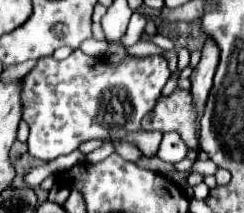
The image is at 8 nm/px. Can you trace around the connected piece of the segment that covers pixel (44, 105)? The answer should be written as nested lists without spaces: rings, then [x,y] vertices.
[[[75,49],[67,59],[57,61],[53,57],[41,57],[37,65],[21,79],[23,81],[23,119],[31,127],[29,153],[41,161],[53,161],[61,155],[69,155],[83,141],[89,139],[123,139],[127,133],[141,129],[141,119],[155,107],[161,97],[161,89],[169,79],[167,59],[163,55],[149,57],[125,57],[121,65],[109,65],[101,57],[89,57]]]

